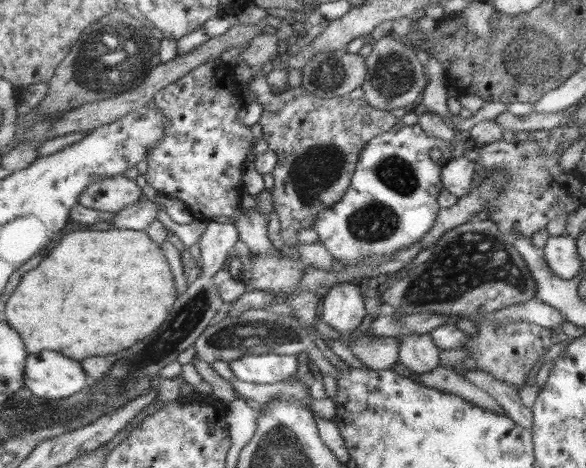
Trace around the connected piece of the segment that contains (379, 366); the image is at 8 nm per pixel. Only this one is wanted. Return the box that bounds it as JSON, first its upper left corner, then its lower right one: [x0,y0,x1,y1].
[349,336,398,371]

